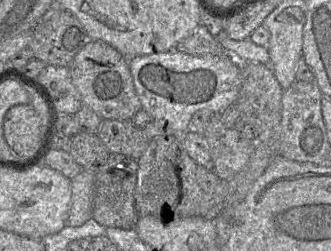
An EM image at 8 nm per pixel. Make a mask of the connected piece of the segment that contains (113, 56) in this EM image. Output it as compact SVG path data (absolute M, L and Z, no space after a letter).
M89 40L76 54L69 70L82 105L89 107L102 119L131 120L142 109L128 59L111 45L99 40Z

